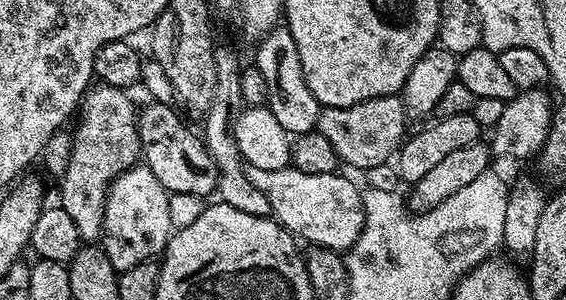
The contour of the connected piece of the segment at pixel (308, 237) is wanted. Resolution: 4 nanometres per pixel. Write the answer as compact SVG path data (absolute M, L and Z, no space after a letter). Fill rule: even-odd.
M245 165L244 170L250 184L266 195L272 208L271 216L301 242L308 241L304 243L323 249L347 251L358 239L364 226L364 195L361 186L343 177L343 172L310 175L291 167L266 171L253 165Z

